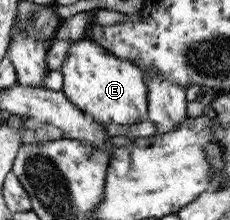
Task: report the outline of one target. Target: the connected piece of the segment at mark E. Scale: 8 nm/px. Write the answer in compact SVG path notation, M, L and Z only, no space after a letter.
M88 37L72 41L64 57L62 91L98 123L132 125L146 120L148 88L140 67L107 51Z

